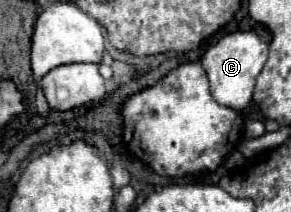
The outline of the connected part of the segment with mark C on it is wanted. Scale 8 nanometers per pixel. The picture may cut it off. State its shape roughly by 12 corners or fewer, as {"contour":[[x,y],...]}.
{"contour":[[233,32],[201,58],[213,98],[247,108],[269,46]]}

